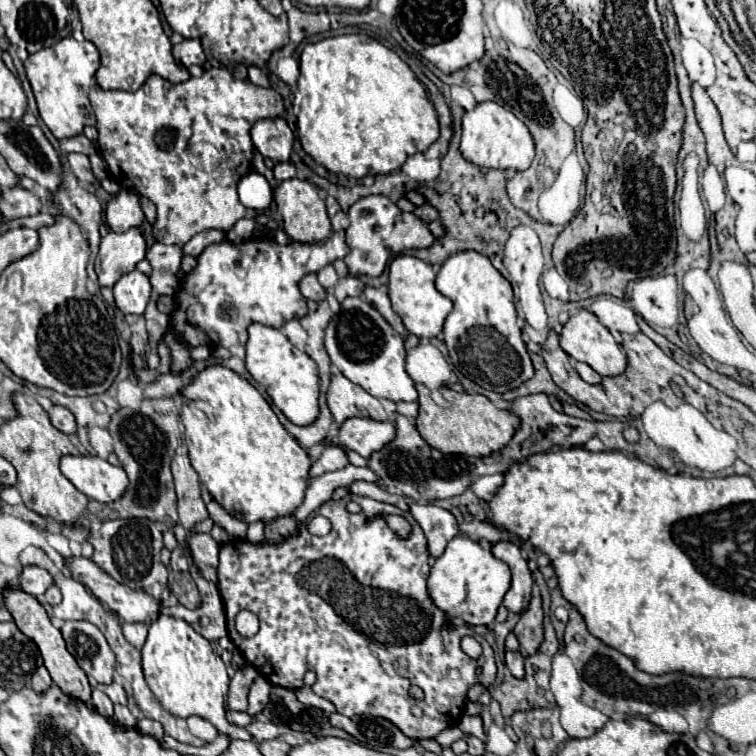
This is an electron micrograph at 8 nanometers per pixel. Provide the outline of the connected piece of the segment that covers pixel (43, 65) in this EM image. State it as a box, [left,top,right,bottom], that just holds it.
[24,36,100,138]

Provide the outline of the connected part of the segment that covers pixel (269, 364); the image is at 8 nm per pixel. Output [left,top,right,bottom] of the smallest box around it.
[246,324,318,424]

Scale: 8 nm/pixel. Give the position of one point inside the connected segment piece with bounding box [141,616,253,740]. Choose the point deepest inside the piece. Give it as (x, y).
(183, 673)

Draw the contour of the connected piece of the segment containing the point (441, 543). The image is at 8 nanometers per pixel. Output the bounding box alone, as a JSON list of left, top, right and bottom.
[410,502,458,558]

